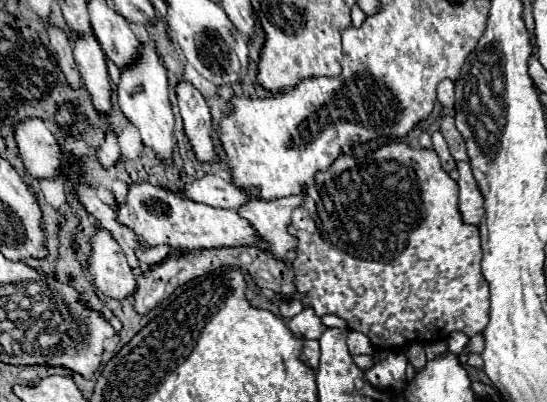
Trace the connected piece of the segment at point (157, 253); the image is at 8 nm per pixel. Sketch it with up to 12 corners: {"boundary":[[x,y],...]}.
{"boundary":[[170,246],[136,250],[136,256],[146,264],[156,264],[168,254],[182,254]]}

